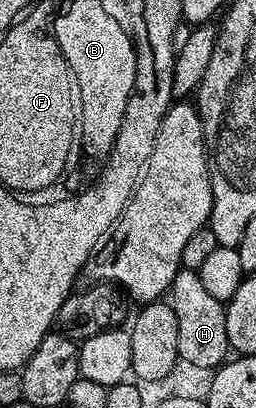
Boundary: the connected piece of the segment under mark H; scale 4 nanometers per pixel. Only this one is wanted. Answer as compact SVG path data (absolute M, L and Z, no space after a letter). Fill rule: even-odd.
M181 268L173 279L167 293L167 303L175 310L179 318L179 360L182 365L190 364L193 368L216 370L225 363L230 355L227 338L227 318L225 304L211 295L203 287L199 274L191 268Z

